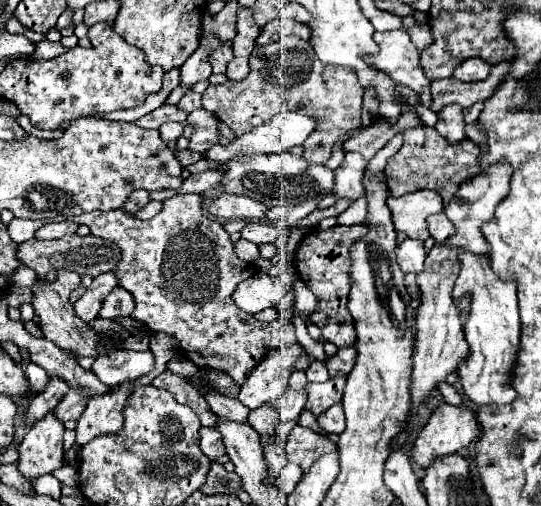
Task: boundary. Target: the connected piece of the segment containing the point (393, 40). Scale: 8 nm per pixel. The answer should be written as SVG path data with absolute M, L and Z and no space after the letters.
M407 16L403 18L403 28L391 30L391 32L375 32L373 40L379 46L379 54L369 56L371 64L389 74L397 84L409 86L417 96L421 98L423 106L431 104L431 88L429 80L425 78L425 72L419 64L419 50L411 42L407 26L413 26L415 18Z

